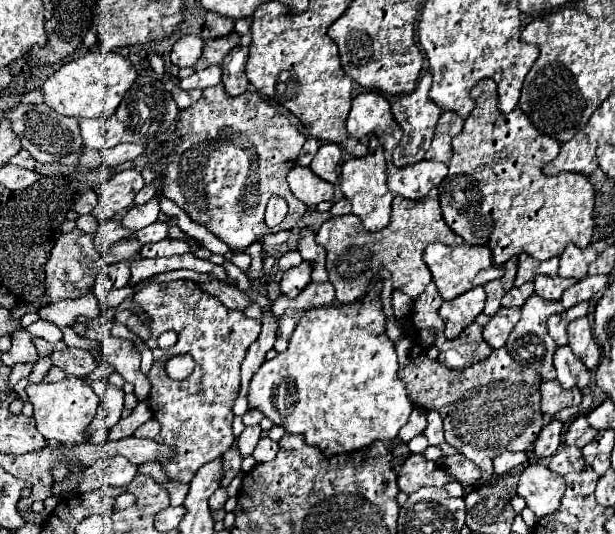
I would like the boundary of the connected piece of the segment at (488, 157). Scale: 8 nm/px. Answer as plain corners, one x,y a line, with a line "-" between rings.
519,107
509,115
501,115
499,109
473,109
465,119
463,131
453,139
449,175
437,187
445,223
459,233
467,245
487,245
493,263
499,267
521,253
527,253
537,261
559,257
567,243
585,249
593,235
595,191
589,179
579,173
561,173
557,177
543,175
543,165
557,155
559,143
541,135

